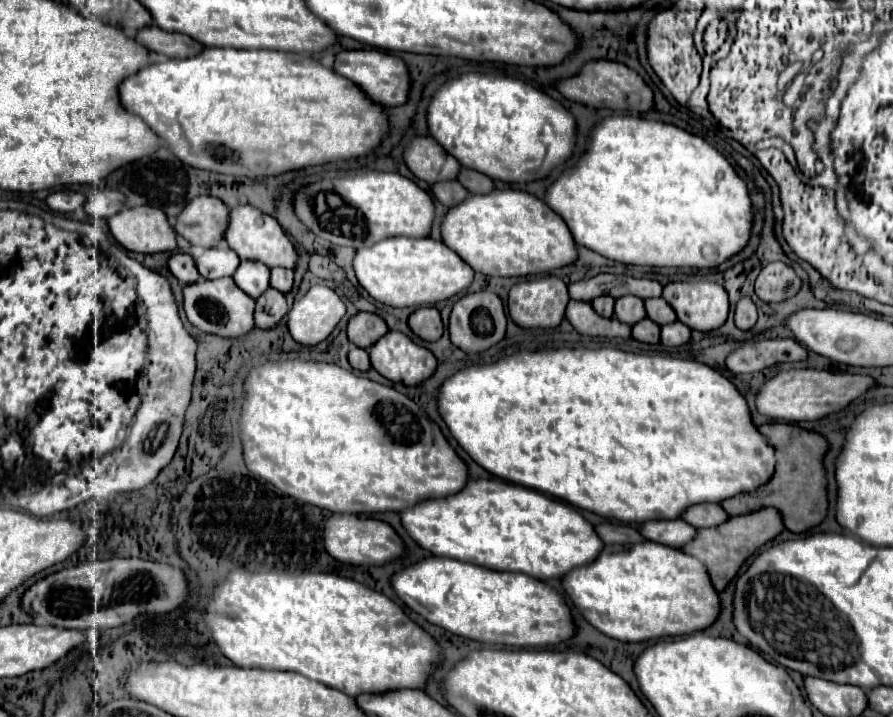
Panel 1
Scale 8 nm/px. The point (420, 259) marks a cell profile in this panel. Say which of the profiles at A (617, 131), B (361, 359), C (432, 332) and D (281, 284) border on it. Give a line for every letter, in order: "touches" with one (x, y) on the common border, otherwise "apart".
A: apart
B: apart
C: touches (424, 306)
D: apart

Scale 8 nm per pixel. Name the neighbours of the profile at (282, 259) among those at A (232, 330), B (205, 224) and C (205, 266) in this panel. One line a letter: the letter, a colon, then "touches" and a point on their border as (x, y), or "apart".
A: apart
B: touches (227, 226)
C: touches (233, 250)

